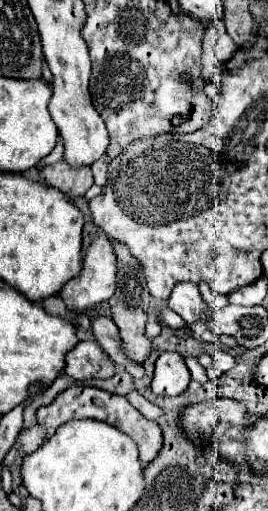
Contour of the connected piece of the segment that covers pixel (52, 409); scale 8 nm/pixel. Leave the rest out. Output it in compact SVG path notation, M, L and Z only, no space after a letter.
M74 385L70 389L66 389L64 393L56 395L56 399L46 405L46 407L40 407L36 411L36 417L38 417L38 425L46 429L46 437L52 437L52 433L66 421L72 421L72 419L98 419L98 421L104 421L104 423L110 423L114 425L116 429L120 429L122 433L126 433L128 437L132 437L138 445L138 451L140 451L140 461L142 465L148 465L160 451L160 445L162 445L162 431L158 427L156 421L148 421L138 409L134 409L130 405L130 401L122 395L114 395L114 393L108 393L104 389L96 389L96 387L88 387L88 385Z

